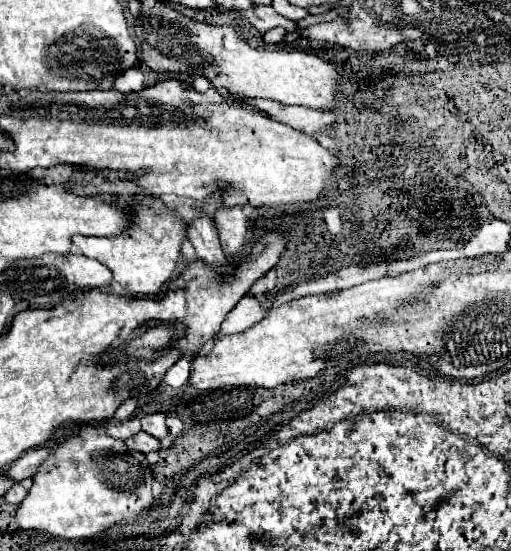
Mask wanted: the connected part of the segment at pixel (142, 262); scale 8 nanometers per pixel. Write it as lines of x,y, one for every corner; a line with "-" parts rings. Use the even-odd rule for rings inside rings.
151,198
135,200
133,206
137,212
137,220
129,232
113,238
75,236
73,242
85,256
105,264
113,272
113,278
125,290
129,290
129,294
149,296
149,294
157,294
159,288
171,278
171,272
177,268
181,256
181,244
187,238
187,224
185,222
181,224
181,218
171,216
161,206
161,202
155,202
153,208

